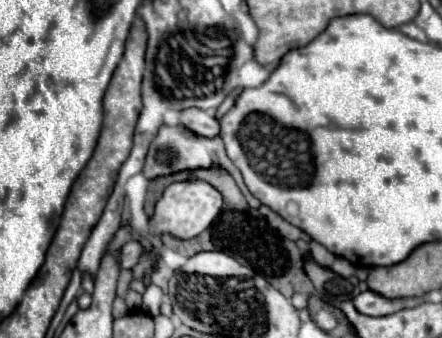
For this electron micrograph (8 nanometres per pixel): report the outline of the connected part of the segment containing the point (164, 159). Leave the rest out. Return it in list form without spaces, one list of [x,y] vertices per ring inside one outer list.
[[[162,124],[156,138],[152,140],[150,144],[150,150],[148,150],[148,156],[146,156],[146,164],[144,164],[144,176],[150,180],[150,178],[156,178],[156,176],[166,176],[166,174],[172,174],[172,172],[178,172],[178,170],[186,170],[186,168],[206,168],[210,164],[220,164],[222,168],[226,168],[232,178],[236,180],[238,188],[242,190],[246,202],[250,208],[260,208],[260,202],[248,192],[246,184],[242,182],[242,174],[240,170],[232,164],[232,160],[226,156],[226,150],[224,150],[224,142],[222,138],[202,138],[202,136],[196,136],[194,132],[182,128],[182,126],[168,126],[168,124]]]

